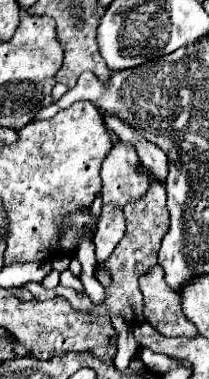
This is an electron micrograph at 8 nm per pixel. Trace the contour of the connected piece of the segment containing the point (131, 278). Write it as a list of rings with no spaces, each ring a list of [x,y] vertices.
[[[141,164],[137,166],[137,170],[145,176],[149,176],[149,190],[143,198],[133,200],[131,204],[127,204],[125,216],[127,216],[127,230],[125,230],[125,238],[117,244],[117,248],[113,250],[111,258],[107,260],[105,268],[111,272],[111,286],[105,290],[107,292],[107,300],[103,306],[95,306],[87,294],[75,294],[73,290],[65,290],[65,298],[71,302],[73,308],[77,310],[85,310],[85,312],[97,312],[97,314],[119,314],[123,316],[131,326],[143,324],[143,300],[141,300],[141,292],[139,292],[139,276],[143,272],[147,272],[151,266],[157,264],[157,250],[161,248],[161,238],[167,232],[169,226],[169,212],[165,206],[165,186],[159,184],[159,180],[155,180],[155,176],[151,176],[151,172],[147,172]]]

